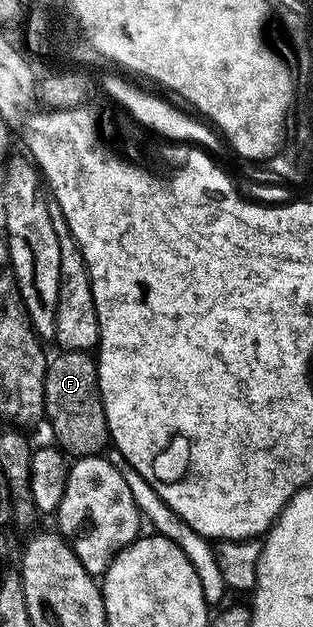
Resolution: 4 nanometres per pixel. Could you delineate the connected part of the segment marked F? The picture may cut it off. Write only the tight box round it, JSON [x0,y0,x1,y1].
[44,350,110,457]

